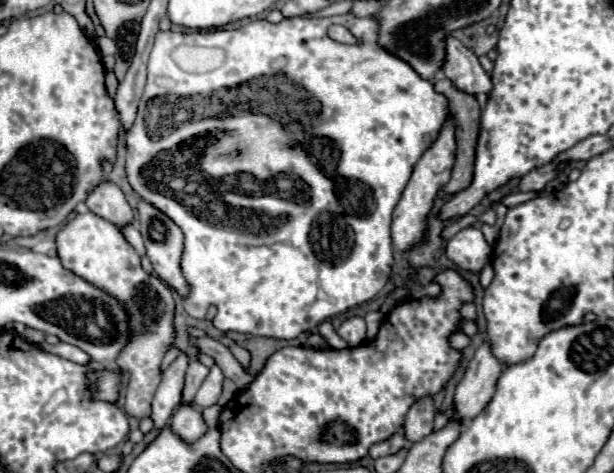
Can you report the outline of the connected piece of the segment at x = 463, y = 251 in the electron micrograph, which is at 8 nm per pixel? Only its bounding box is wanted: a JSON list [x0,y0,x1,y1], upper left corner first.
[447,226,493,274]

